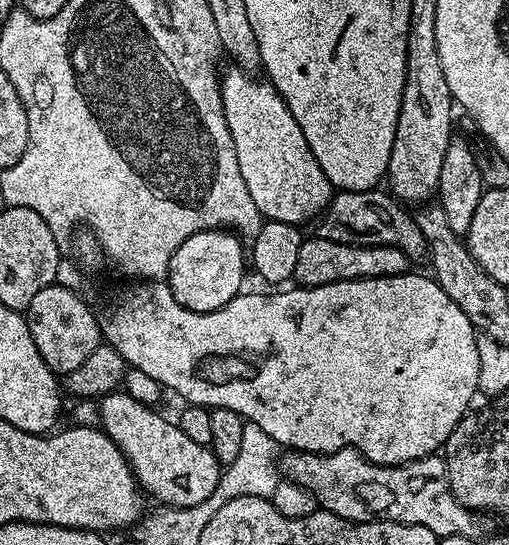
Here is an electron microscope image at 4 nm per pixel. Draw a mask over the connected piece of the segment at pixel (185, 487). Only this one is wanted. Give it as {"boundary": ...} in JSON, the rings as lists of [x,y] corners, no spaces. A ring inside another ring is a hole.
{"boundary":[[[121,389],[105,395],[98,403],[98,427],[118,445],[118,449],[132,466],[132,476],[149,496],[157,499],[157,504],[165,508],[193,507],[218,485],[222,474],[222,466],[211,446],[203,447],[198,441],[190,441],[186,433],[182,433],[179,422],[163,419],[145,403],[139,403],[135,394]]]}

